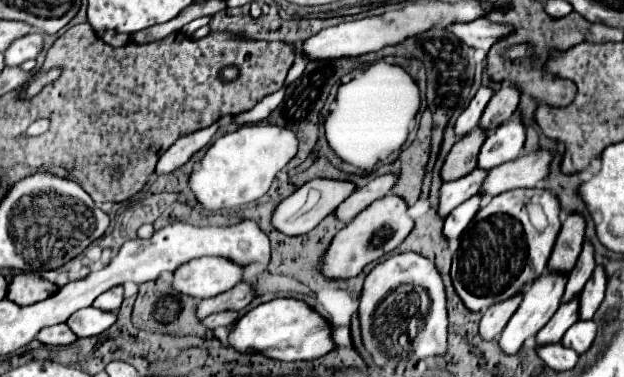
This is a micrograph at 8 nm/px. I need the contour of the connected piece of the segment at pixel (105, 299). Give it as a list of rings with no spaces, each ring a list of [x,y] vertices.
[[[115,286],[115,288],[103,292],[101,296],[97,296],[93,306],[99,310],[117,310],[121,306],[121,302],[123,302],[123,286]]]

